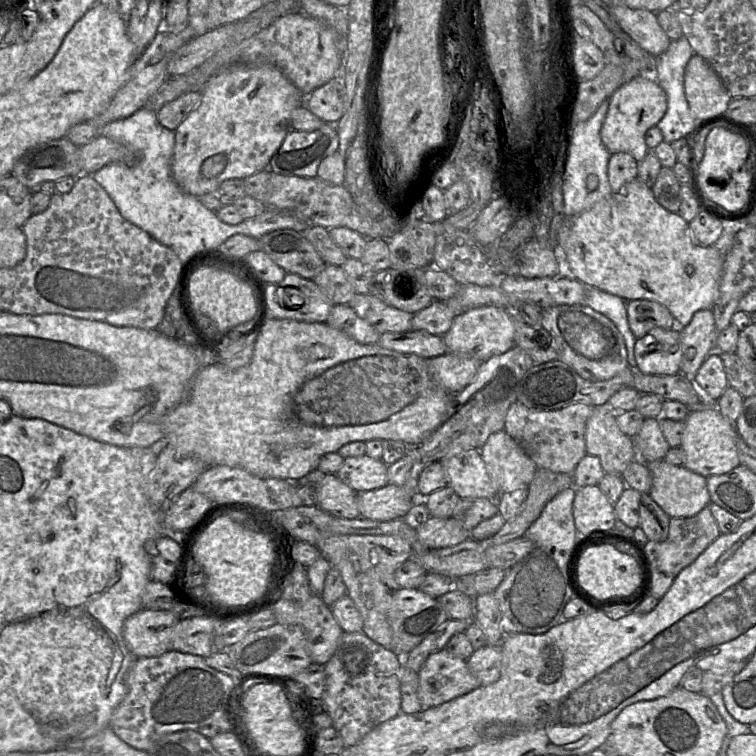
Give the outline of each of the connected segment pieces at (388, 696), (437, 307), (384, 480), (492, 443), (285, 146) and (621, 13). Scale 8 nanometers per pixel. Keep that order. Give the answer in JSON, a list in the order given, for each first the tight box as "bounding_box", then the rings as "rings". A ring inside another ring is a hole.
[{"bounding_box":[321,631,402,747],"rings":[[[362,631],[343,632],[338,647],[325,664],[325,687],[321,696],[323,710],[332,719],[332,726],[340,734],[346,747],[354,746],[377,725],[401,712],[400,668],[402,656],[370,639]]]},{"bounding_box":[411,300,460,336],"rings":[[[433,300],[423,310],[413,314],[411,330],[443,336],[449,331],[457,315],[460,313],[449,308],[445,301]]]},{"bounding_box":[336,454,389,493],"rings":[[[367,454],[345,458],[336,475],[356,493],[379,489],[389,483],[388,465]]]},{"bounding_box":[479,430,537,495],"rings":[[[505,430],[491,434],[479,450],[498,495],[528,488],[537,467]]]},{"bounding_box":[268,123,339,177],"rings":[[[324,123],[312,132],[292,130],[271,158],[268,170],[286,176],[317,177],[321,161],[338,147],[339,138],[332,124]]]},{"bounding_box":[610,5,671,56],"rings":[[[624,5],[610,7],[620,28],[653,56],[665,52],[671,40],[659,25],[656,13]]]}]

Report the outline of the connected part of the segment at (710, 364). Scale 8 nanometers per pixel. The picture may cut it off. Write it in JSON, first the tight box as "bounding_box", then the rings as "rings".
{"bounding_box":[693,351,728,400],"rings":[[[714,351],[709,354],[693,377],[693,380],[713,399],[718,400],[728,387],[721,353]]]}

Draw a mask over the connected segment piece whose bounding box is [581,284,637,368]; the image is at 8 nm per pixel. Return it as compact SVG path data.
M584 284L585 297L581 305L586 305L611 320L624 338L627 349L627 361L631 368L636 368L634 355L636 337L632 333L627 319L627 304L632 300L603 292L588 284Z

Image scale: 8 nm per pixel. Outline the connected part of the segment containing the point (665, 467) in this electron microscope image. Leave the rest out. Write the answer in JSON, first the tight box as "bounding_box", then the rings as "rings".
{"bounding_box":[646,459,711,518],"rings":[[[665,459],[646,464],[652,476],[649,496],[671,518],[692,517],[711,503],[706,477],[689,470],[683,465],[668,463]]]}

